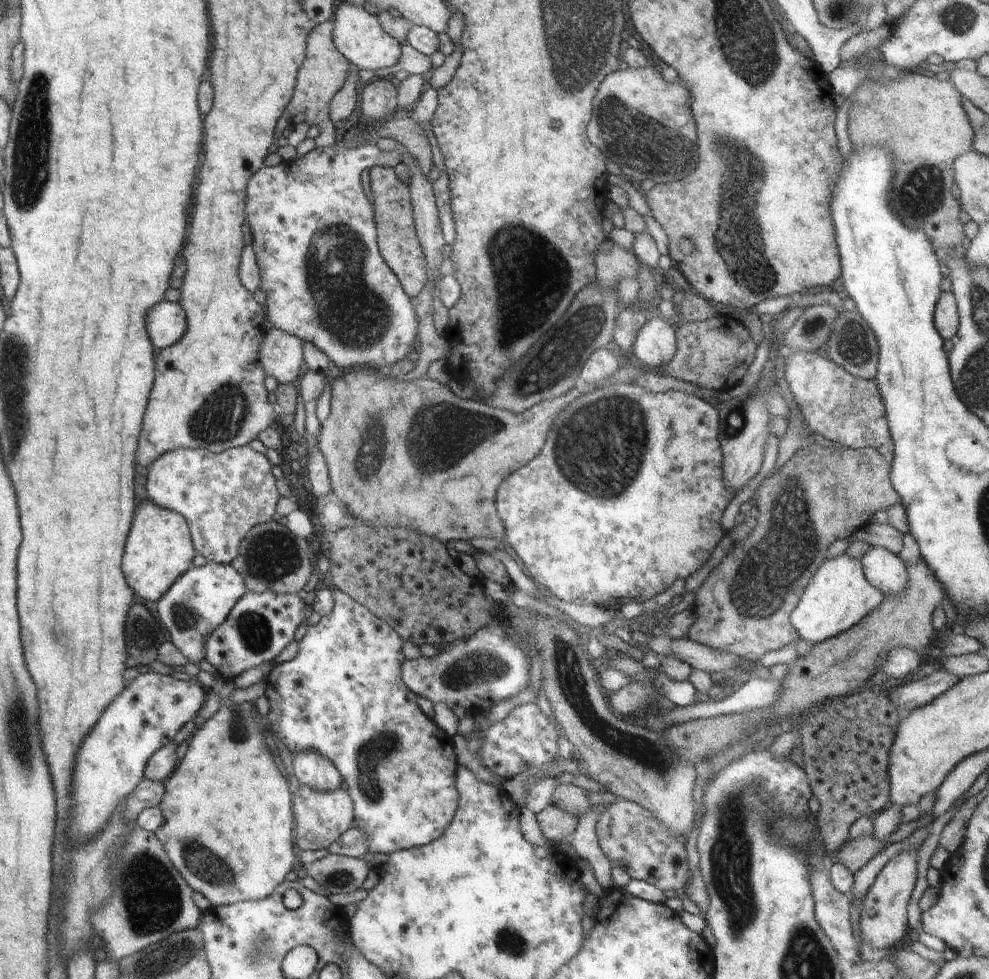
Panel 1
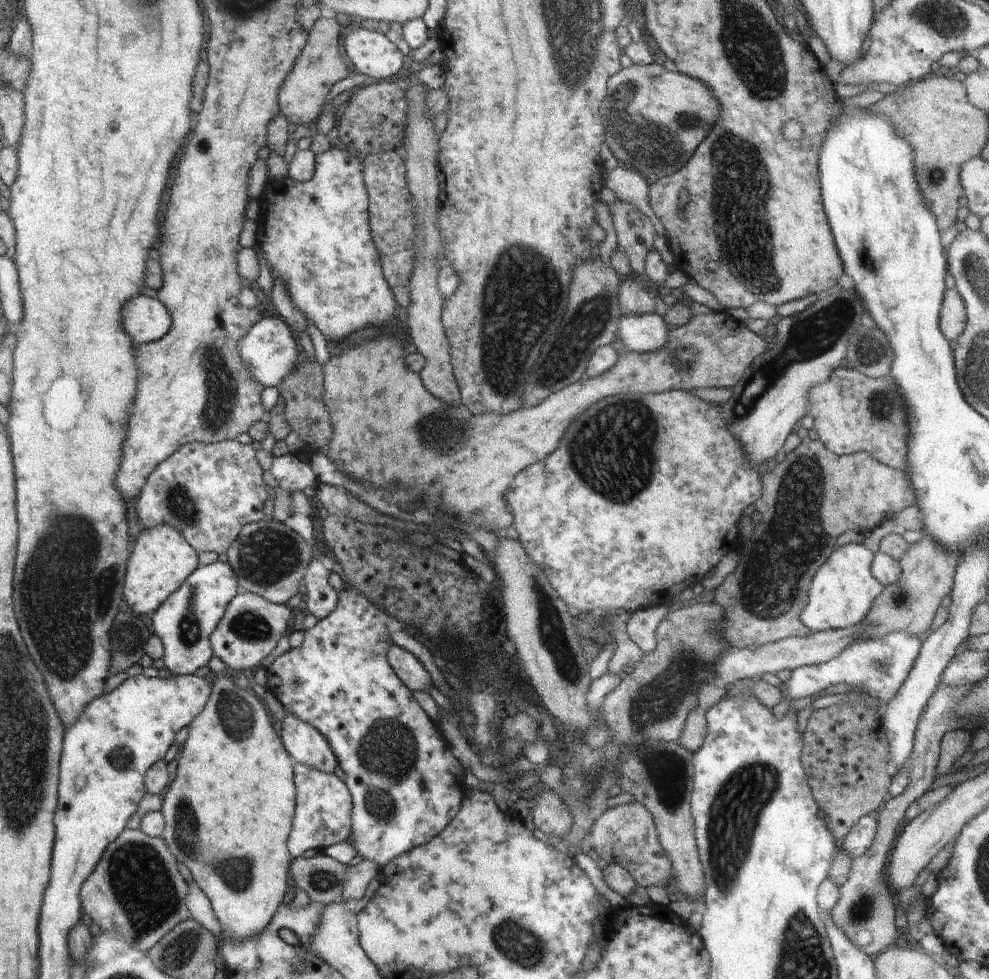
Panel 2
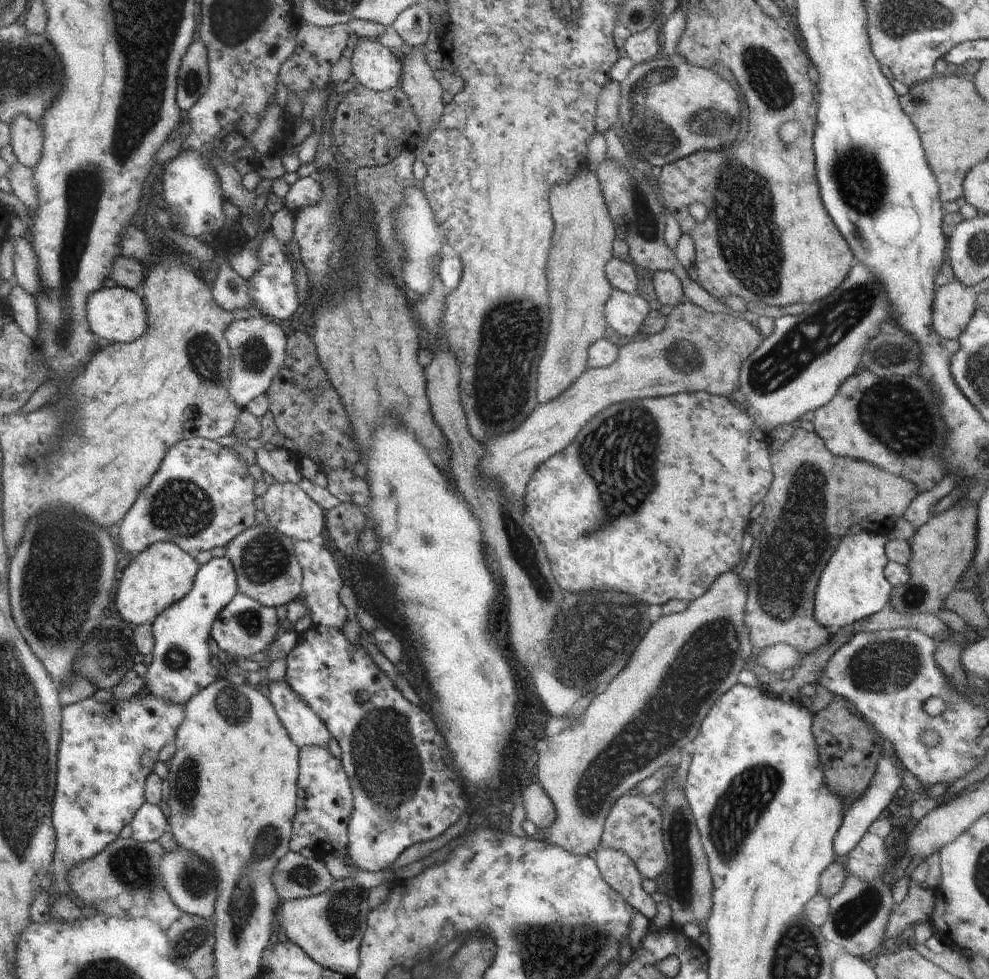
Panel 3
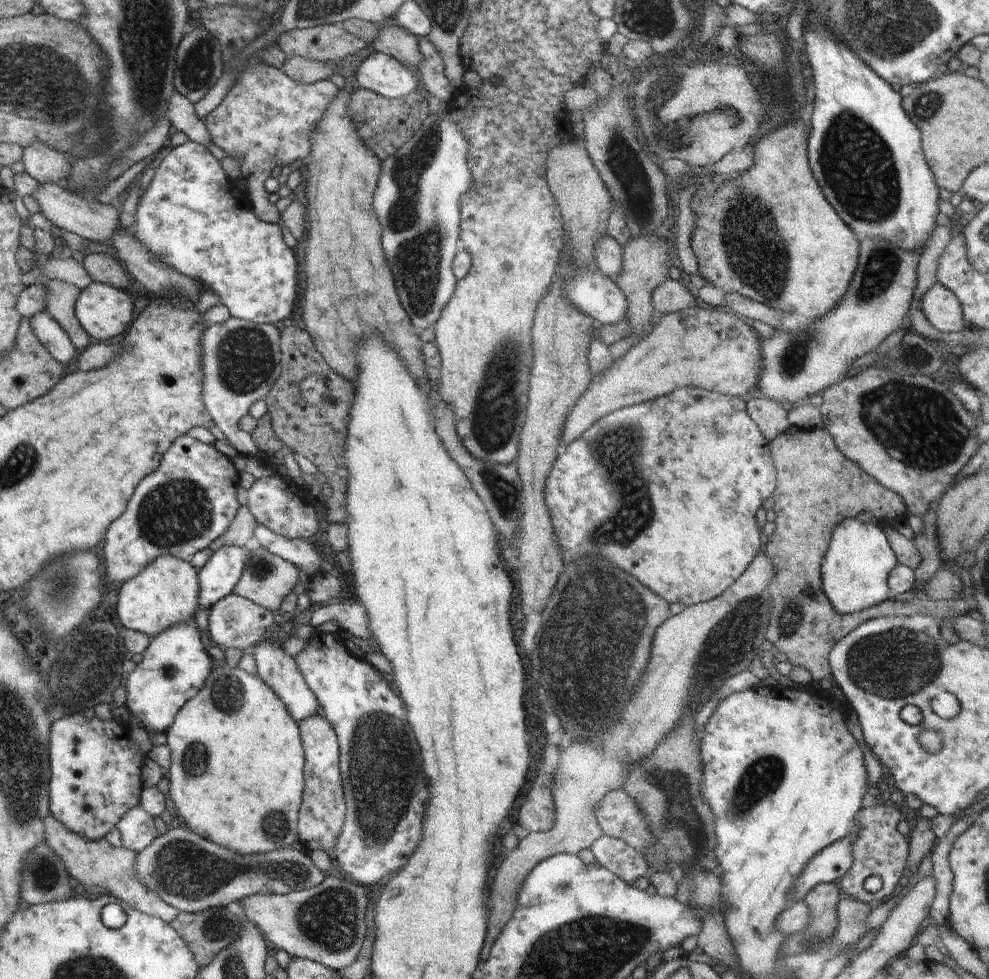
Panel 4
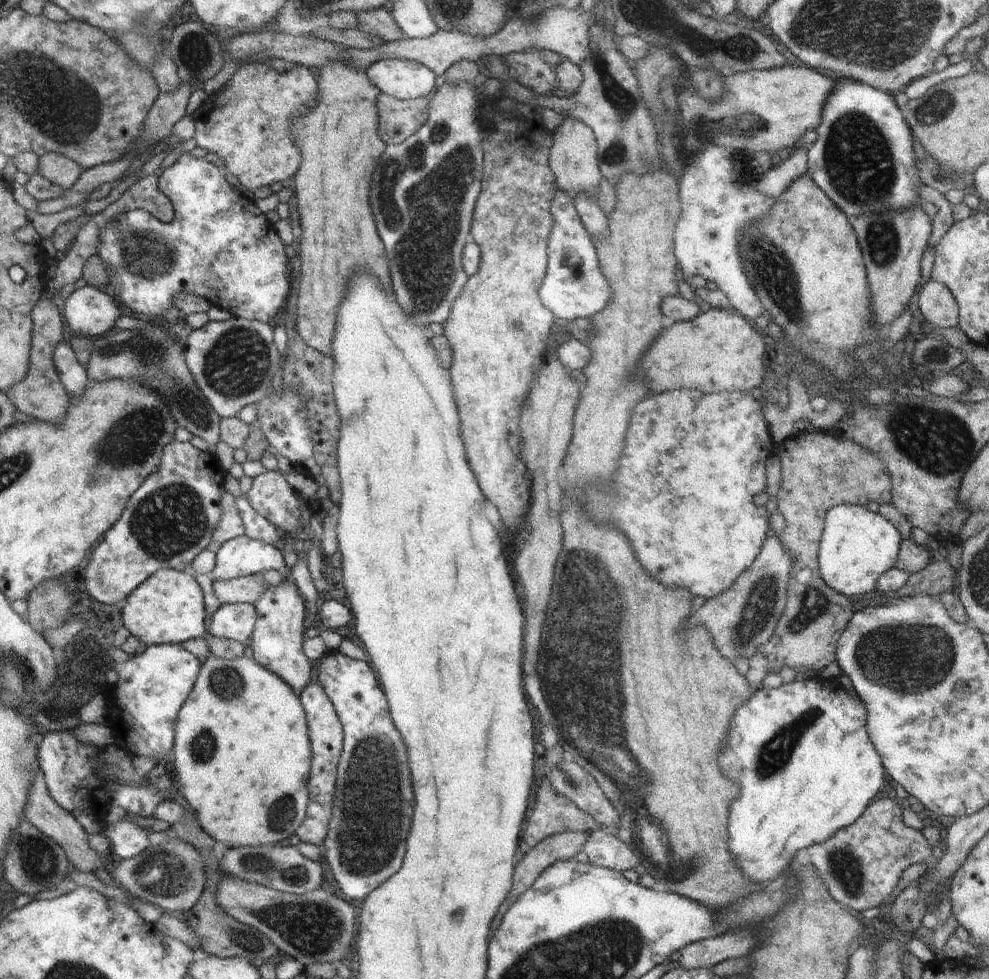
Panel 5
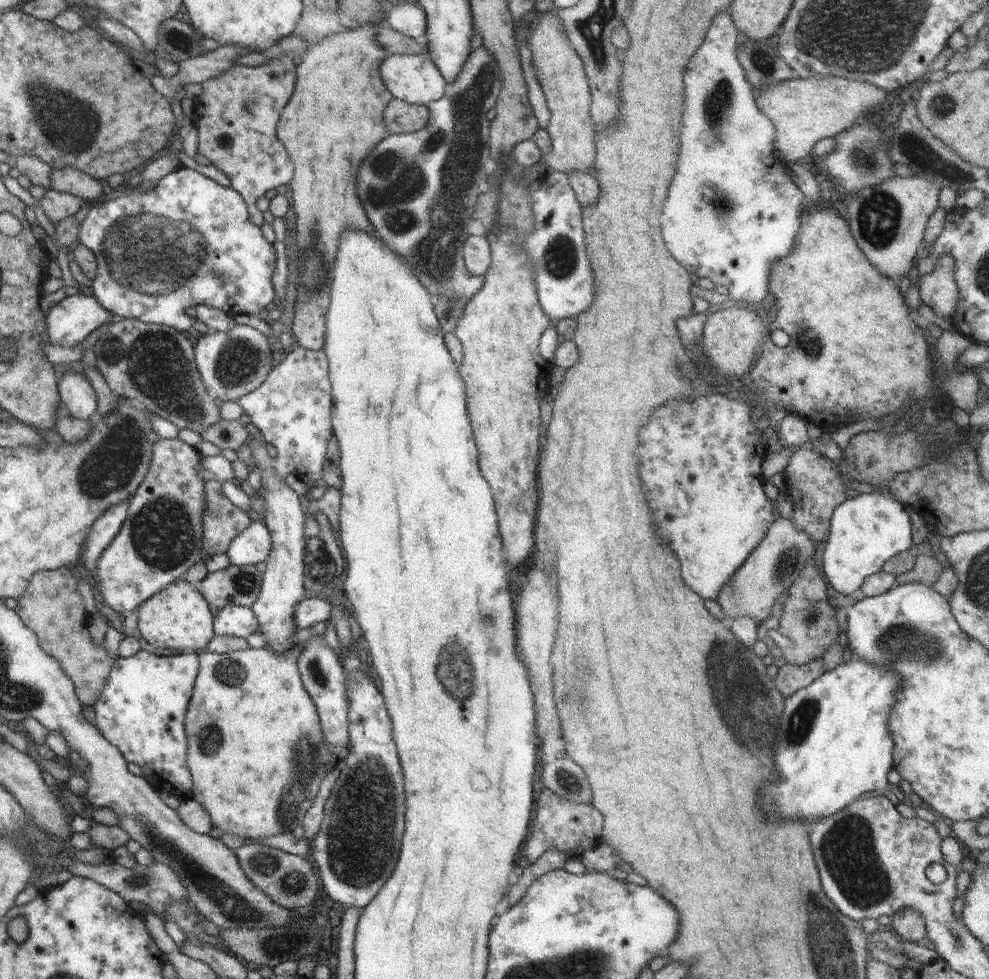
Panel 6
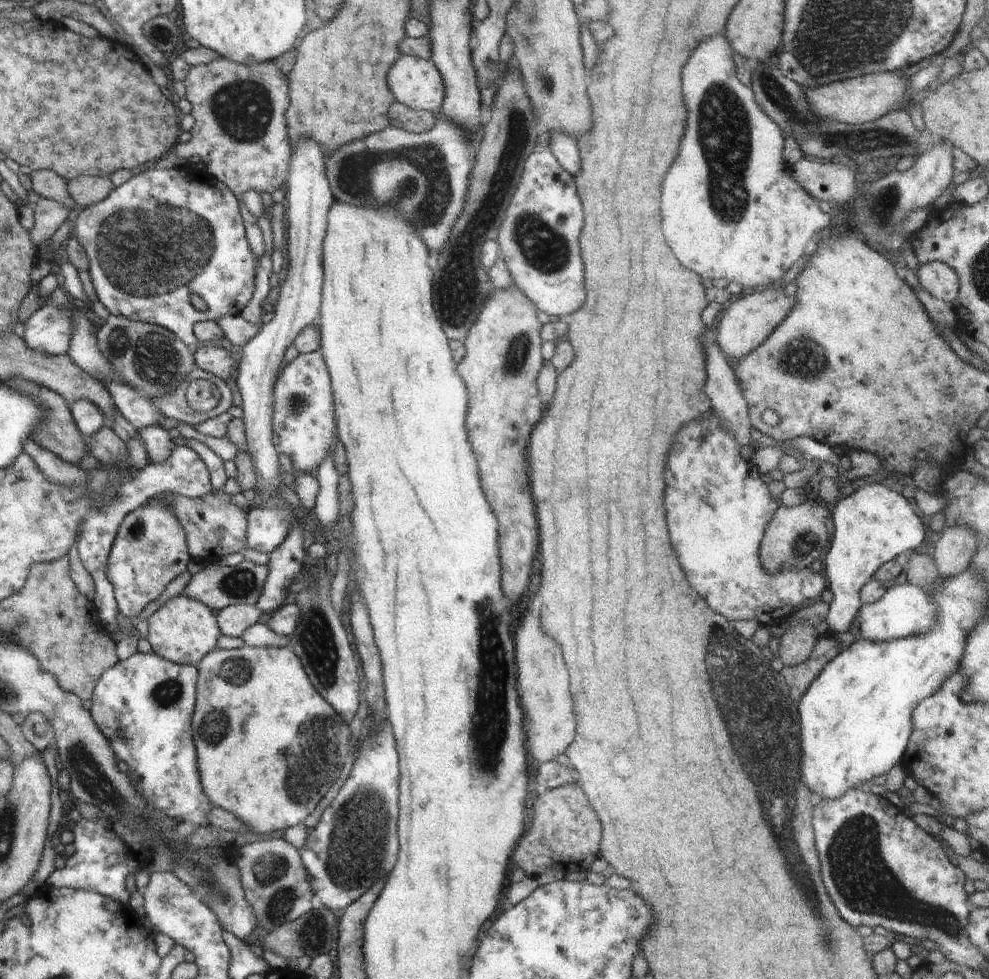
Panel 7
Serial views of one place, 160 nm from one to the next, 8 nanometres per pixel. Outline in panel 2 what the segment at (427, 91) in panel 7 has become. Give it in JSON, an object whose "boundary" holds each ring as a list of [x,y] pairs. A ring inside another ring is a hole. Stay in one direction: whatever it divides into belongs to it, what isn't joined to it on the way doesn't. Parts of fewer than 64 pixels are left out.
{"boundary":[[[362,27],[349,28],[344,40],[353,70],[366,74],[373,82],[392,79],[404,64],[402,53],[384,33]]]}

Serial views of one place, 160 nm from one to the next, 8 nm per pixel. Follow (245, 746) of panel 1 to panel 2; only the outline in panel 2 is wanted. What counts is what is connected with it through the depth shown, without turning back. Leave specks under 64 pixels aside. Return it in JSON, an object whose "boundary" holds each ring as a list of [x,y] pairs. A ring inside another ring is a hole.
{"boundary":[[[214,656],[214,660],[210,660],[210,664],[206,666],[207,673],[214,676],[212,694],[201,714],[190,723],[188,737],[185,743],[181,745],[177,757],[176,778],[170,786],[167,786],[166,791],[161,796],[161,809],[159,811],[165,820],[165,827],[161,837],[172,850],[173,855],[177,857],[177,860],[190,870],[193,882],[209,897],[213,911],[217,913],[218,920],[221,921],[221,934],[226,935],[229,939],[239,941],[240,939],[252,939],[254,935],[260,935],[269,926],[273,916],[280,910],[282,900],[286,900],[286,892],[290,892],[290,885],[294,885],[292,866],[295,856],[290,852],[288,840],[290,831],[293,828],[294,815],[297,814],[297,781],[295,772],[297,764],[293,761],[293,756],[290,756],[289,750],[285,747],[280,724],[276,722],[275,716],[271,714],[270,704],[266,703],[266,699],[262,699],[262,696],[258,696],[258,692],[250,688],[242,688],[242,684],[238,684],[237,680],[232,681],[226,675],[226,664],[217,656]]]}

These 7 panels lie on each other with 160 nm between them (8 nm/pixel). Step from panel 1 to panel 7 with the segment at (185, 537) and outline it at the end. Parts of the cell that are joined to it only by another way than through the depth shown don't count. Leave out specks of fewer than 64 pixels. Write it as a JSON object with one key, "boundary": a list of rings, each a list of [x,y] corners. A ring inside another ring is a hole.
{"boundary":[[[183,594],[166,600],[150,618],[148,618],[148,642],[153,653],[173,661],[174,664],[198,666],[214,650],[214,640],[220,638],[220,626],[212,609],[201,601],[192,600]]]}

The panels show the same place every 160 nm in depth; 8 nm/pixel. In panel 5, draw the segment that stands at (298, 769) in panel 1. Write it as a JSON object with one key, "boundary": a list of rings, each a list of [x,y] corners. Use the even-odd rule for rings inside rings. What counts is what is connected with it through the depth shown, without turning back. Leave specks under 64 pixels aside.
{"boundary":[[[284,572],[281,575],[284,582],[278,586],[266,588],[258,600],[253,603],[257,610],[257,625],[251,644],[254,651],[253,659],[276,672],[286,682],[286,685],[292,685],[300,696],[302,688],[306,688],[308,682],[314,678],[314,666],[303,650],[304,632],[306,631],[302,622],[305,620],[308,608],[305,598],[294,583],[292,572],[288,575]]]}

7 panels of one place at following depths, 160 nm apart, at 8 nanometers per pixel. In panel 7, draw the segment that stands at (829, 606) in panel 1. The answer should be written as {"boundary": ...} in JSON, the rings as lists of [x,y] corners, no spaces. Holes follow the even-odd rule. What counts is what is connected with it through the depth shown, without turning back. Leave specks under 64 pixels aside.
{"boundary":[[[858,482],[855,492],[843,497],[830,509],[834,521],[834,537],[824,558],[824,572],[828,578],[828,586],[834,597],[830,603],[830,610],[826,622],[830,633],[849,632],[858,610],[862,608],[860,594],[862,588],[872,579],[881,565],[892,560],[901,559],[908,551],[914,551],[925,541],[925,526],[918,515],[912,510],[910,503],[902,494],[898,494],[884,484],[863,484]]]}

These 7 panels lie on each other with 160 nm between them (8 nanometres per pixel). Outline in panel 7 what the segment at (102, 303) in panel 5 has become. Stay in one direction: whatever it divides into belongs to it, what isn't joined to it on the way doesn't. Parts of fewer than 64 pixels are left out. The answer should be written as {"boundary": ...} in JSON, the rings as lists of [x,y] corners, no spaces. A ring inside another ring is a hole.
{"boundary":[[[48,302],[24,322],[22,340],[30,350],[46,356],[66,355],[74,332],[72,314],[70,306],[60,308]]]}

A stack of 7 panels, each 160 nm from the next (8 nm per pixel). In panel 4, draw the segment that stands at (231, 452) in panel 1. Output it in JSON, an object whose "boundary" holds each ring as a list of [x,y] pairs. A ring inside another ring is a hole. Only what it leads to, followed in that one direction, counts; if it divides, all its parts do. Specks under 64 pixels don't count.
{"boundary":[[[188,435],[176,440],[154,476],[146,476],[146,480],[142,480],[142,488],[138,488],[138,492],[133,493],[134,500],[129,501],[130,508],[126,508],[126,516],[122,516],[122,520],[110,528],[106,544],[102,544],[106,568],[103,574],[109,577],[108,583],[128,583],[162,556],[176,556],[178,560],[189,562],[192,554],[208,549],[216,538],[224,534],[232,518],[238,514],[238,470],[234,466],[215,446],[203,444]]]}

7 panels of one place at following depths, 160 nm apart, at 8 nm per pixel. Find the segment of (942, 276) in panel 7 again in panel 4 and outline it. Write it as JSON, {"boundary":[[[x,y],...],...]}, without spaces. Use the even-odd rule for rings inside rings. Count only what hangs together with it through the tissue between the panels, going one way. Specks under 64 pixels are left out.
{"boundary":[[[939,283],[924,294],[921,299],[924,318],[942,333],[956,333],[966,328],[958,298]]]}

